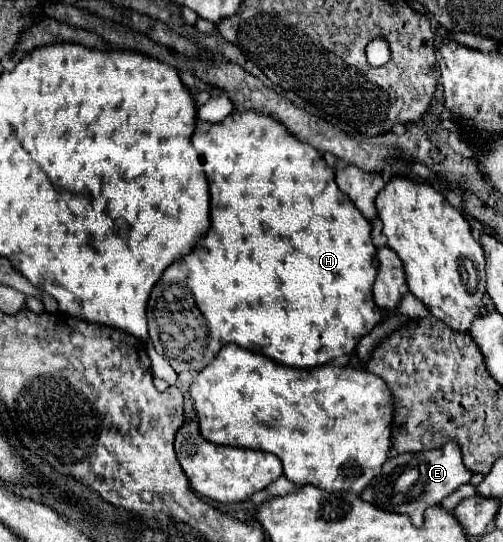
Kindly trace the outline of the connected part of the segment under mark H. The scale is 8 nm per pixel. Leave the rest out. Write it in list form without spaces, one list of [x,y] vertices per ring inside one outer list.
[[[238,110],[216,124],[198,120],[194,136],[192,136],[192,144],[196,152],[200,154],[200,160],[204,164],[208,184],[210,184],[212,226],[206,232],[206,236],[200,240],[200,244],[188,256],[168,266],[168,270],[152,288],[152,294],[148,300],[148,330],[150,330],[150,340],[154,348],[158,350],[158,354],[164,356],[176,372],[184,372],[184,370],[200,372],[218,356],[218,352],[226,344],[238,344],[246,350],[268,354],[268,358],[276,362],[284,362],[284,366],[296,366],[296,368],[316,368],[316,366],[332,362],[332,358],[352,354],[360,338],[364,338],[378,322],[384,320],[384,314],[376,306],[374,294],[372,294],[372,286],[378,276],[376,246],[372,244],[370,222],[360,214],[360,210],[356,210],[352,200],[344,192],[340,192],[340,188],[334,182],[334,170],[324,162],[322,154],[310,144],[302,144],[300,140],[296,140],[274,118],[256,114],[256,112],[238,112]]]

